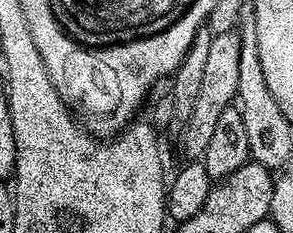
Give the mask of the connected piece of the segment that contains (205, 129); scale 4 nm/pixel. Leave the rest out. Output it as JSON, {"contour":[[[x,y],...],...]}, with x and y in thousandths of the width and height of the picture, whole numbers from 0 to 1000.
{"contour":[[[809,124],[741,133],[710,219],[696,330],[669,446],[655,446],[655,498],[618,545],[625,682],[676,687],[710,635],[737,567],[737,515],[765,464],[809,425],[819,361],[819,146]]]}

